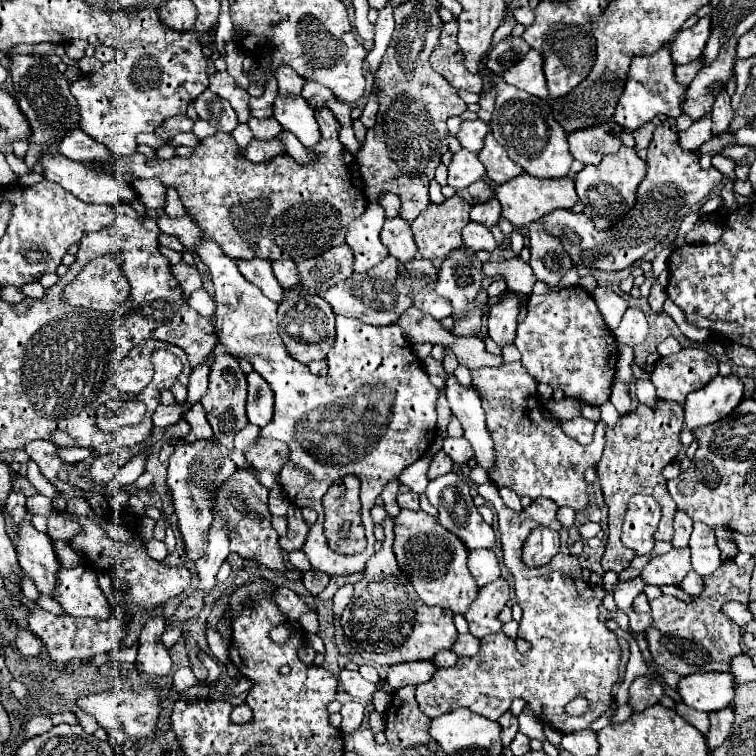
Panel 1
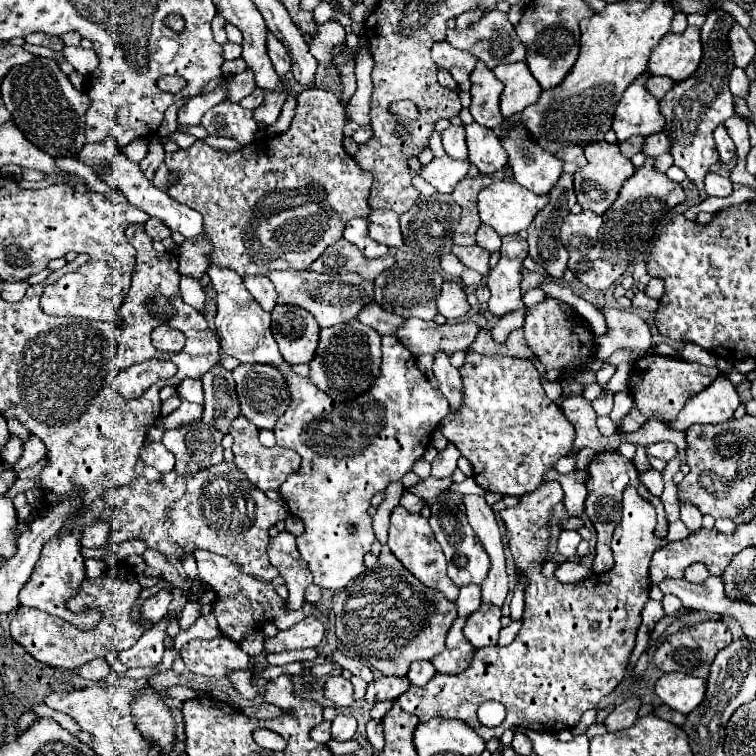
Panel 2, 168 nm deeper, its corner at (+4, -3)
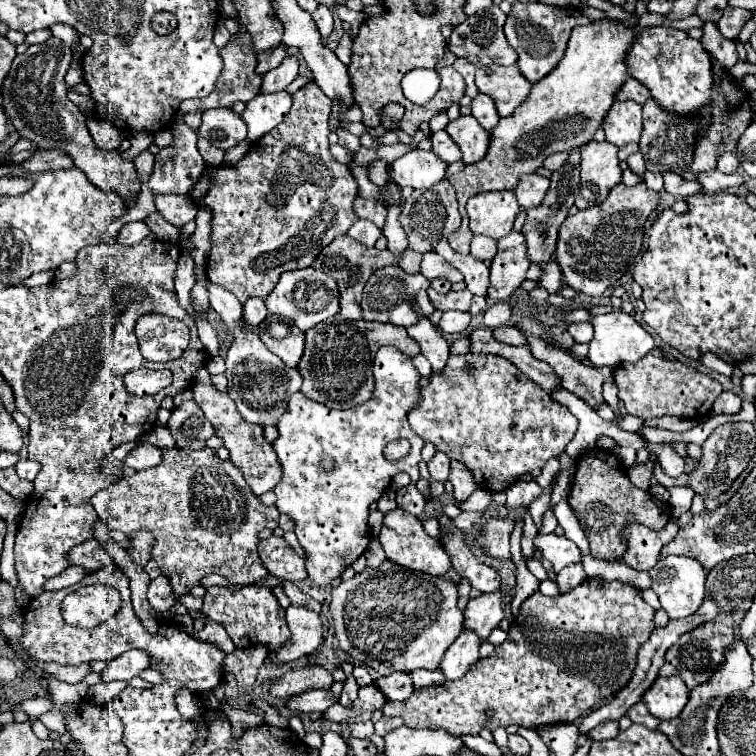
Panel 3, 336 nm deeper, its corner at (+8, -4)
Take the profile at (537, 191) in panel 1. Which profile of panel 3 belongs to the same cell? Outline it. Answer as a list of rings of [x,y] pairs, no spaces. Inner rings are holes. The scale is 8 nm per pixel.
[[[496,191],[478,193],[476,197],[468,199],[466,211],[472,233],[502,239],[512,231],[520,205],[514,197],[514,191]]]

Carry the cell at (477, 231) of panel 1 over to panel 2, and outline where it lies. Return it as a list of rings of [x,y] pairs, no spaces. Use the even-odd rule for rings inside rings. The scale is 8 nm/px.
[[[454,244],[454,246],[452,246],[452,252],[454,252],[468,268],[472,268],[472,270],[484,274],[484,276],[488,274],[488,270],[490,270],[490,266],[488,266],[490,252],[488,252],[486,248],[478,246],[478,244],[474,244],[474,246],[458,246],[458,244]]]

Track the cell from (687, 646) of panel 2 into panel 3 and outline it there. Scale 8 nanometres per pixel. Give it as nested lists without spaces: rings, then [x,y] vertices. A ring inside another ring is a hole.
[[[720,613],[714,621],[700,625],[688,633],[684,633],[680,637],[680,641],[676,645],[672,645],[666,653],[666,661],[660,669],[662,677],[672,677],[678,675],[680,679],[684,679],[684,683],[688,685],[688,689],[692,691],[696,685],[702,685],[706,681],[710,681],[710,677],[714,675],[714,671],[718,669],[720,661],[724,661],[724,653],[730,645],[736,643],[736,633],[734,633],[734,621],[730,613]]]

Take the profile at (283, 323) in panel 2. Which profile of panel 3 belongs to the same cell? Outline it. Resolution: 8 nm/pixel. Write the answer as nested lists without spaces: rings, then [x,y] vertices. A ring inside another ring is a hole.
[[[268,315],[264,323],[258,325],[258,335],[264,345],[276,353],[286,365],[296,367],[304,351],[304,333],[284,317]]]

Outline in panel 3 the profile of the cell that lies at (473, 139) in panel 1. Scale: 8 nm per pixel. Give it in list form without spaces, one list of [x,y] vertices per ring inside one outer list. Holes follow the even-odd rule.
[[[446,131],[432,133],[430,141],[432,141],[432,153],[436,153],[436,157],[440,157],[444,163],[454,163],[454,161],[462,159],[458,145],[450,139],[450,135]]]

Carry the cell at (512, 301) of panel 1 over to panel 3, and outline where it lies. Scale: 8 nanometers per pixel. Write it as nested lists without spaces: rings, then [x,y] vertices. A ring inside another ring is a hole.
[[[518,231],[508,233],[498,241],[498,253],[490,265],[488,297],[494,301],[508,299],[526,279],[530,259],[526,255],[524,235]]]

